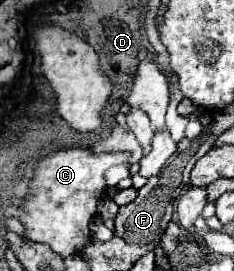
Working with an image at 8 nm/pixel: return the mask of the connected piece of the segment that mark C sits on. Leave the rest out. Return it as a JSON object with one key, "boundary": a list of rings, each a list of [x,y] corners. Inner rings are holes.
{"boundary":[[[81,147],[53,151],[43,157],[29,179],[29,191],[19,203],[19,221],[25,225],[25,239],[35,243],[47,243],[59,255],[71,255],[81,251],[91,237],[89,223],[95,217],[97,203],[105,193],[103,173],[111,165],[125,163],[127,157],[123,153],[103,153],[95,155]],[[55,199],[59,199],[59,213],[43,211],[43,207],[55,207]]]}

